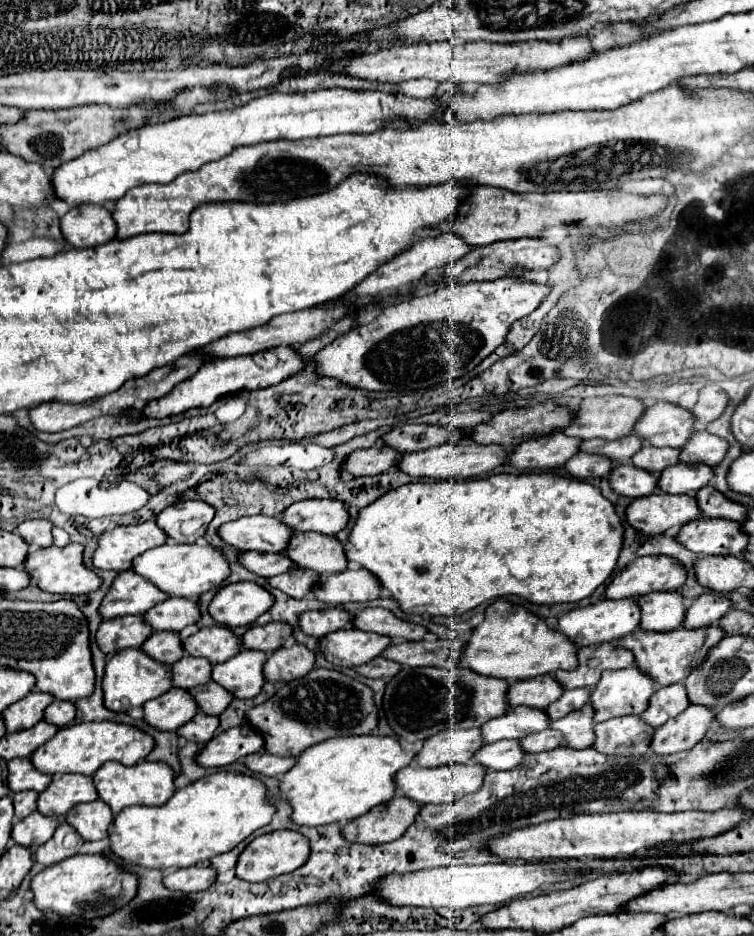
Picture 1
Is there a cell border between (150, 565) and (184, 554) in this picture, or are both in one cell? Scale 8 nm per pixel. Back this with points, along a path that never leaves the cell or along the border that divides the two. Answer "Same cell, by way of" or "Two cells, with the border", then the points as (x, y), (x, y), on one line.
Same cell, by way of (167, 556)

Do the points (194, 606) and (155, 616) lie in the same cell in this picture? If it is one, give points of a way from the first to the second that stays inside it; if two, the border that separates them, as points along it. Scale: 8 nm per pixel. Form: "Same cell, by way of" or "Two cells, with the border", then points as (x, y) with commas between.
Same cell, by way of (189, 614), (164, 620)

